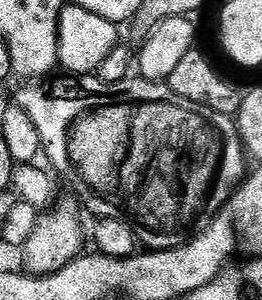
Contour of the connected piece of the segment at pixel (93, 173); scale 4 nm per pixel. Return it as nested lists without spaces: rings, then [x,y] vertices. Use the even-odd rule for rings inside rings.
[[[61,76],[55,77],[51,86],[42,86],[46,84],[30,84],[27,90],[22,90],[16,96],[17,105],[26,110],[28,116],[32,118],[42,141],[41,153],[46,156],[47,160],[59,170],[60,173],[66,174],[68,181],[74,185],[74,190],[78,193],[78,198],[94,213],[98,218],[111,218],[112,220],[120,220],[124,224],[128,224],[134,229],[135,239],[139,243],[142,242],[147,251],[151,250],[171,250],[177,246],[183,246],[185,242],[189,242],[194,237],[196,230],[194,225],[197,222],[201,224],[209,224],[214,221],[216,215],[222,210],[222,206],[231,194],[238,189],[243,181],[246,170],[246,158],[241,138],[238,137],[238,127],[233,121],[226,120],[221,126],[209,113],[203,112],[197,106],[191,106],[183,102],[180,96],[176,96],[176,92],[170,90],[169,85],[161,82],[149,82],[147,78],[141,76],[131,76],[117,82],[110,87],[105,86],[97,76]],[[54,94],[70,94],[71,102],[66,106],[66,135],[54,135],[54,117],[57,116],[58,110],[54,107]]]

